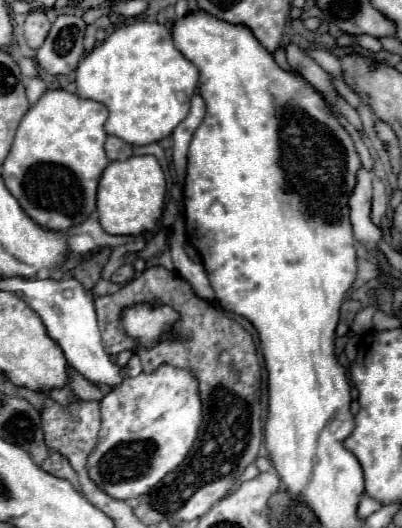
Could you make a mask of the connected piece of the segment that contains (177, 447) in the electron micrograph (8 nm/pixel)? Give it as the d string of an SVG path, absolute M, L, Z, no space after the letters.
M163 364L151 374L141 372L135 378L129 376L123 378L121 386L117 386L117 390L111 390L101 400L101 430L97 446L93 448L87 462L89 476L101 490L105 490L109 496L117 500L129 500L147 494L185 460L185 454L189 454L197 438L197 430L201 426L201 414L203 410L201 410L199 382L197 376L187 368Z

